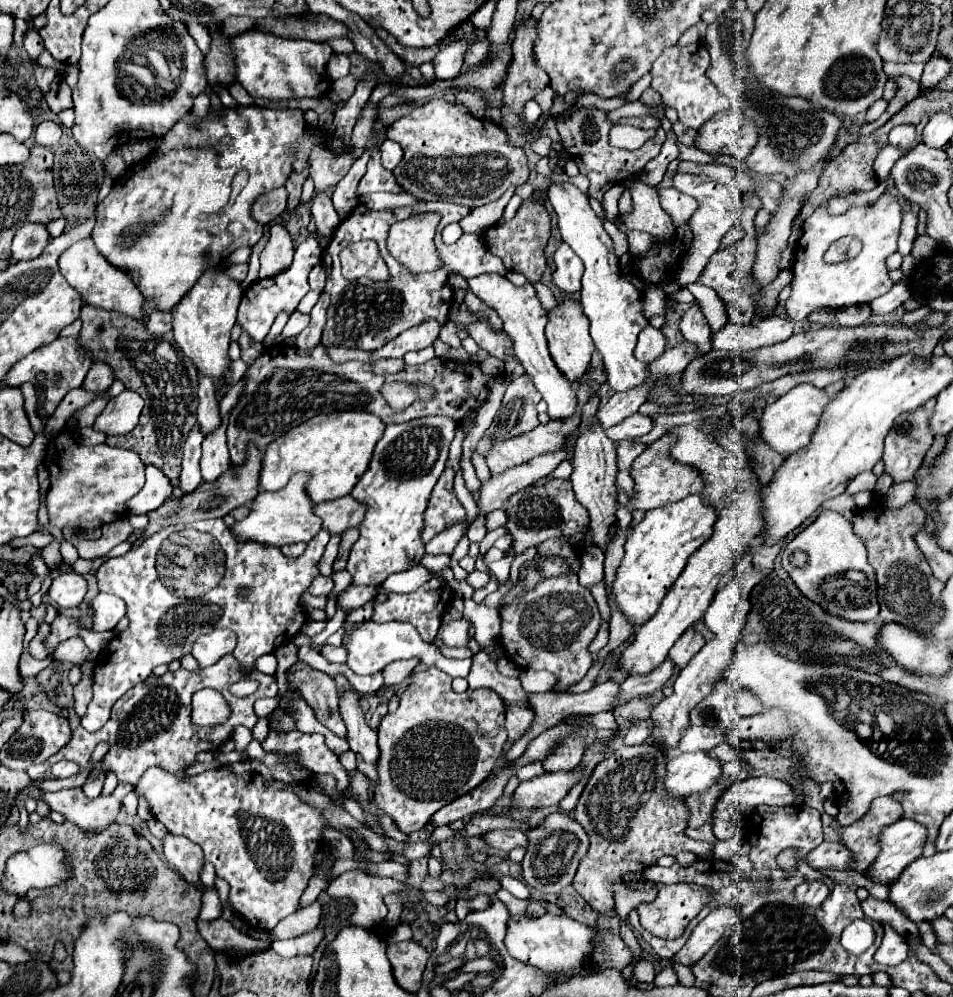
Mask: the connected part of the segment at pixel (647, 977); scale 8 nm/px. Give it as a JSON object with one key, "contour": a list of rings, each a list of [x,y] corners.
{"contour":[[[640,959],[634,965],[634,977],[636,977],[636,981],[654,981],[654,967],[652,967],[652,963]]]}

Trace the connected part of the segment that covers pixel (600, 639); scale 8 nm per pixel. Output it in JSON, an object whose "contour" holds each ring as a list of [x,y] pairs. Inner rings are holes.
{"contour":[[[603,622],[601,624],[600,630],[597,633],[597,636],[590,644],[588,650],[593,657],[597,656],[598,652],[608,643],[609,640],[608,627],[609,623]]]}

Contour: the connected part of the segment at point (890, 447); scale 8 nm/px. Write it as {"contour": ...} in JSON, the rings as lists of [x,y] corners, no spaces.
{"contour":[[[930,399],[926,405],[922,405],[920,409],[916,409],[914,413],[902,413],[894,427],[890,429],[890,433],[886,435],[886,445],[884,445],[884,465],[886,465],[886,473],[894,479],[894,483],[904,483],[904,481],[914,481],[916,471],[922,465],[922,459],[926,455],[926,451],[932,445],[932,431],[928,429],[932,411],[934,411],[936,399]]]}

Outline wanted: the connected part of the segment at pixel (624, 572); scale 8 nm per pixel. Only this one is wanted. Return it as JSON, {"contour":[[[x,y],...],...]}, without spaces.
{"contour":[[[688,495],[680,503],[668,503],[668,507],[652,509],[644,521],[638,523],[624,545],[624,559],[616,571],[614,595],[624,615],[630,617],[632,625],[646,623],[674,585],[678,575],[688,563],[688,557],[700,549],[712,537],[718,515],[700,499],[700,495]]]}

